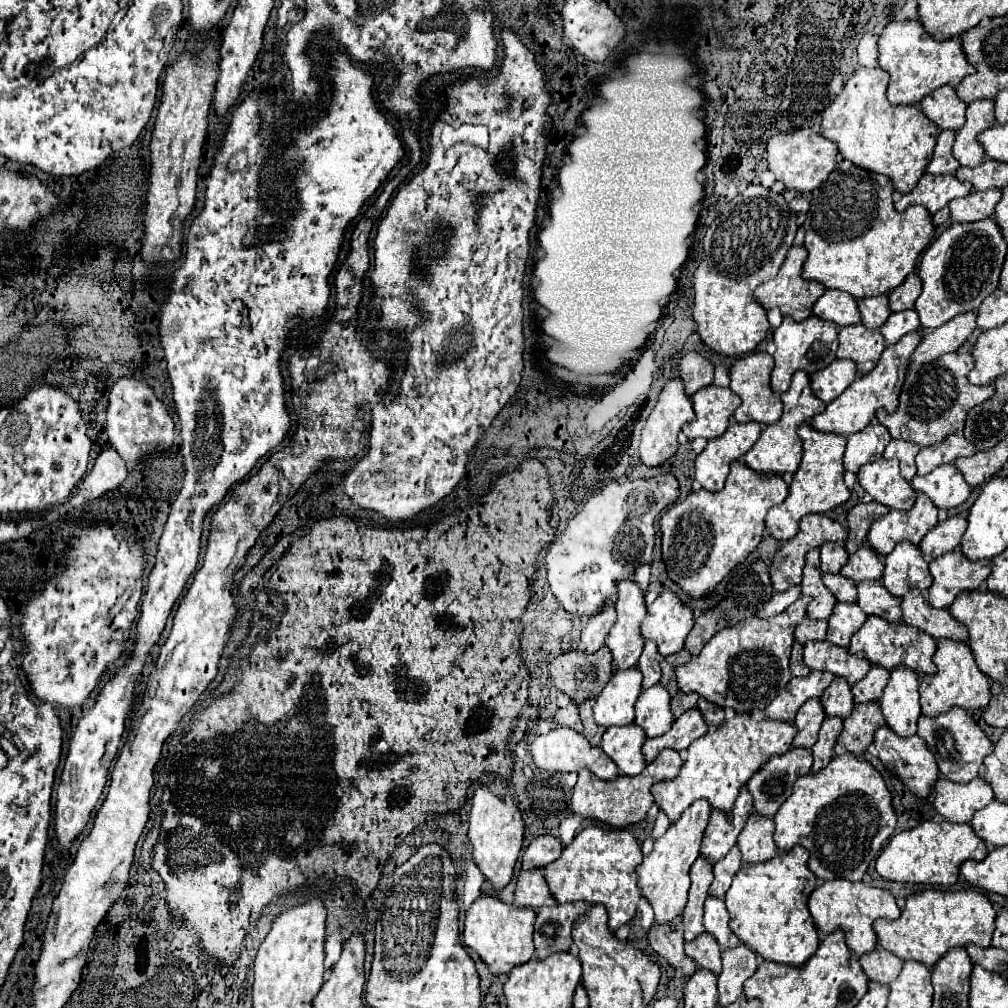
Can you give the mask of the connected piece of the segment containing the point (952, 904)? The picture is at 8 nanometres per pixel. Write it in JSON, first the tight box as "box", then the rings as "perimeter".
{"box":[873,889,995,967],"perimeter":[[[923,889],[905,899],[905,907],[899,919],[877,919],[873,929],[881,947],[889,949],[901,959],[915,959],[933,967],[935,961],[951,947],[965,947],[967,943],[987,947],[995,929],[995,909],[987,895],[977,889],[945,891],[945,889]]]}

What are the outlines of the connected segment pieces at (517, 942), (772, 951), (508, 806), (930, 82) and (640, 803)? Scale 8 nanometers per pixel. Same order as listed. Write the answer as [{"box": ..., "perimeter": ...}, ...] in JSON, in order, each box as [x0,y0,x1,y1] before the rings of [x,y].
[{"box":[465,893,535,975],"perimeter":[[[481,893],[467,909],[465,915],[465,945],[479,953],[479,957],[489,965],[495,975],[507,975],[515,965],[523,961],[531,961],[535,957],[533,947],[533,925],[535,911],[525,907],[513,907],[501,901],[497,895]]]},{"box":[725,845,819,965],"perimeter":[[[795,845],[769,861],[745,863],[735,873],[733,883],[725,893],[731,929],[737,933],[741,943],[755,949],[763,959],[803,965],[819,945],[819,931],[807,909],[809,895],[817,887],[817,877],[809,871],[807,859],[807,849]]]},{"box":[469,785,525,889],"perimeter":[[[479,785],[471,799],[469,811],[469,841],[473,845],[473,859],[483,871],[483,875],[493,883],[495,889],[503,889],[513,879],[513,869],[523,847],[525,821],[517,803],[507,803],[505,799],[493,795],[487,785]]]},{"box":[879,19,973,105],"perimeter":[[[921,19],[893,21],[879,37],[879,67],[891,75],[887,97],[893,105],[915,105],[941,85],[957,83],[973,73],[959,39],[937,41],[919,21]]]},{"box":[571,749,683,827],"perimeter":[[[663,749],[659,753],[659,757],[649,763],[643,773],[639,773],[637,777],[627,777],[627,775],[619,775],[615,777],[613,781],[603,781],[603,779],[597,779],[593,773],[589,773],[587,769],[581,769],[579,771],[579,781],[573,789],[573,797],[571,797],[571,809],[573,813],[579,813],[583,817],[593,817],[593,819],[599,819],[599,821],[607,821],[609,825],[613,827],[627,827],[631,823],[637,823],[641,821],[649,807],[653,805],[653,795],[651,795],[651,787],[657,783],[657,781],[663,781],[663,779],[673,779],[677,777],[679,769],[681,769],[683,761],[681,761],[681,755],[679,751],[675,749]]]}]

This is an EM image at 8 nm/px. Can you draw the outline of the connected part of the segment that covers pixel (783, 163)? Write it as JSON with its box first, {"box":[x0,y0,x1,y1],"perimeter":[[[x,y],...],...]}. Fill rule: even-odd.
{"box":[767,127,837,193],"perimeter":[[[801,127],[791,133],[775,133],[767,143],[767,155],[769,169],[775,173],[775,177],[781,179],[787,189],[797,189],[799,193],[809,193],[817,189],[837,167],[837,145],[831,139],[815,133],[811,127]]]}

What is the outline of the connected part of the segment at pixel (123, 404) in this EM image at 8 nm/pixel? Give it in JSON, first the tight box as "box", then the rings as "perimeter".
{"box":[107,379,175,471],"perimeter":[[[119,379],[109,395],[107,435],[111,447],[121,455],[127,469],[133,471],[157,447],[169,449],[175,439],[175,425],[165,405],[155,397],[153,389],[137,379]]]}

